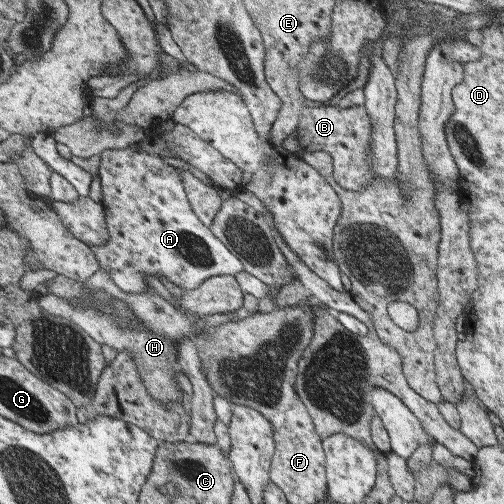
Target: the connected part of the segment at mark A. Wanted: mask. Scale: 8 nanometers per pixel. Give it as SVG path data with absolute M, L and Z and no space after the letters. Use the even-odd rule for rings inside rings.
M147 138L140 141L138 147L108 149L100 154L99 177L102 185L102 204L105 206L106 221L109 229L109 240L101 245L91 246L96 253L100 266L106 270L115 284L125 292L148 292L149 284L143 275L166 276L173 284L187 290L199 288L207 278L230 274L235 276L244 271L244 263L225 244L209 225L206 225L193 208L181 171L167 164L167 158L174 154L163 139Z

